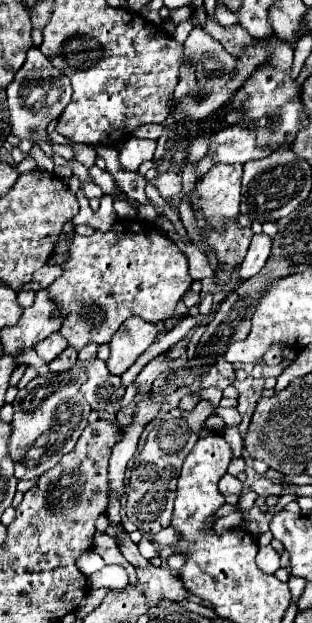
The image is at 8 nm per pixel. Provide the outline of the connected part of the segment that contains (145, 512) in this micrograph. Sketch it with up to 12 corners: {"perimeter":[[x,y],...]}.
{"perimeter":[[199,402],[153,420],[129,472],[125,514],[139,530],[169,526],[181,464],[211,414]]}

